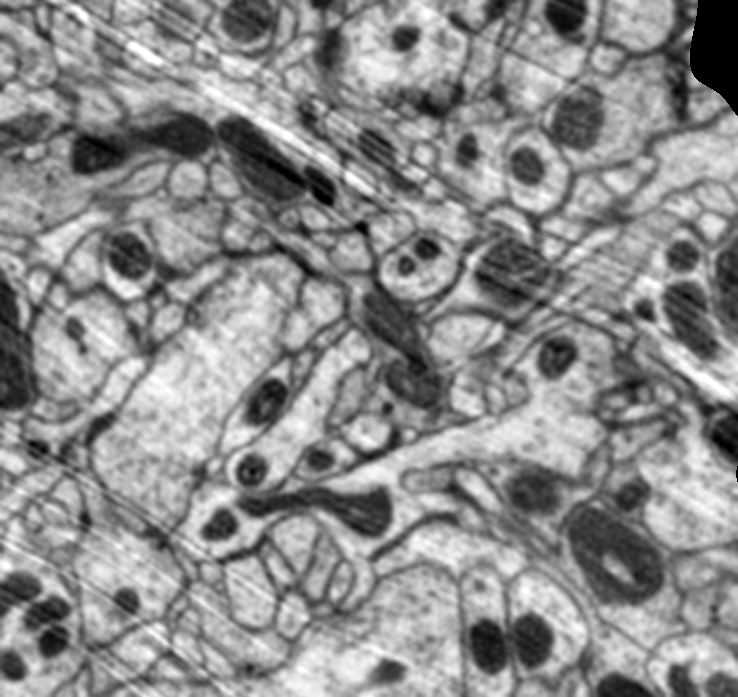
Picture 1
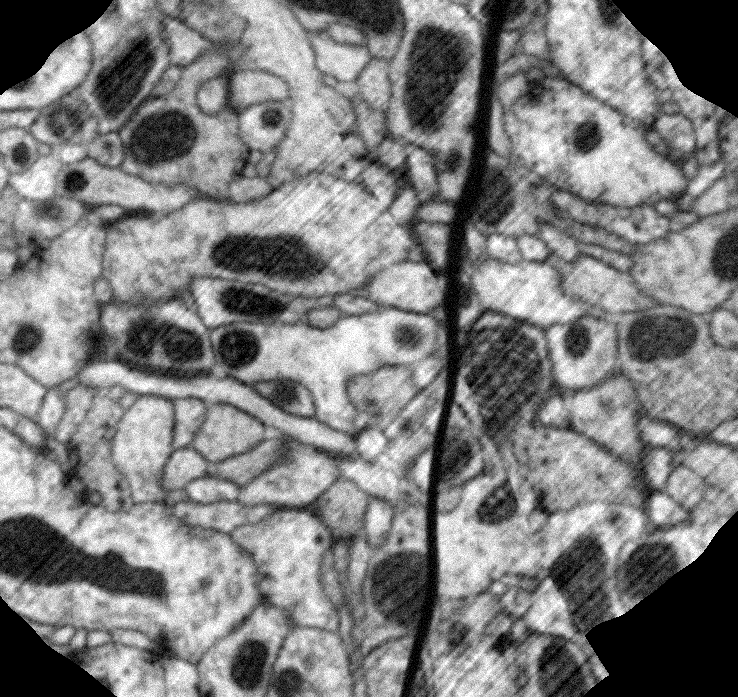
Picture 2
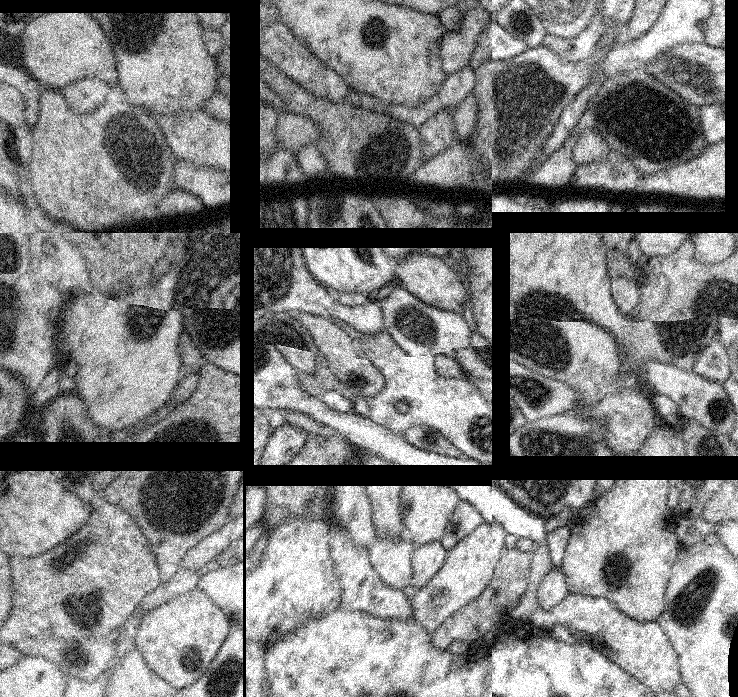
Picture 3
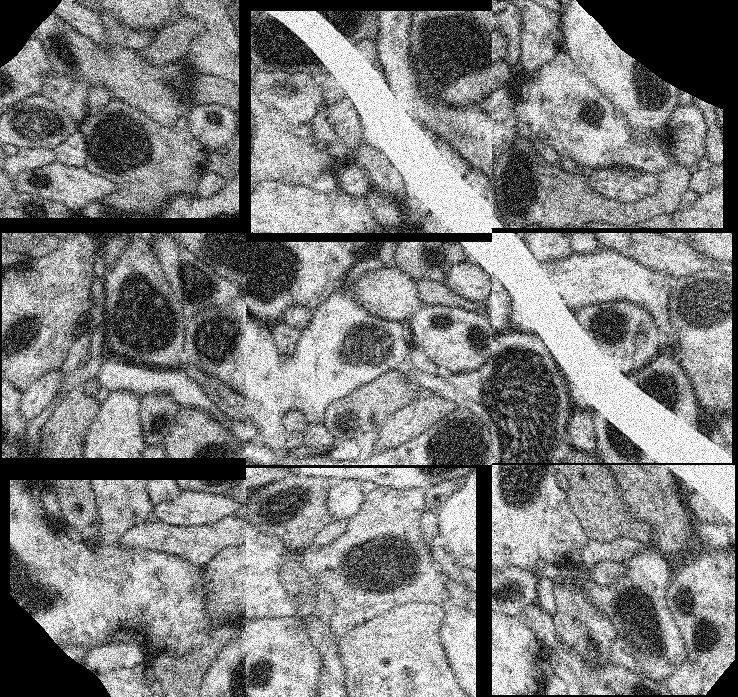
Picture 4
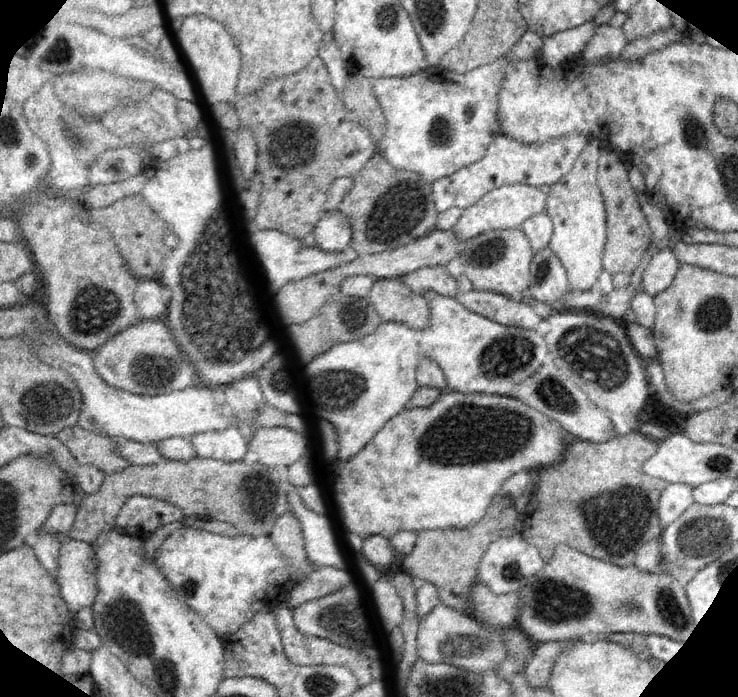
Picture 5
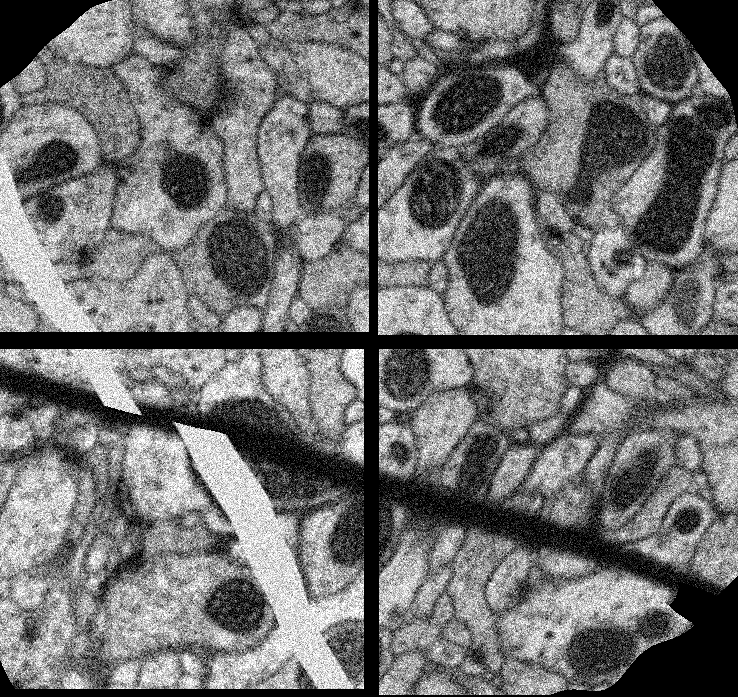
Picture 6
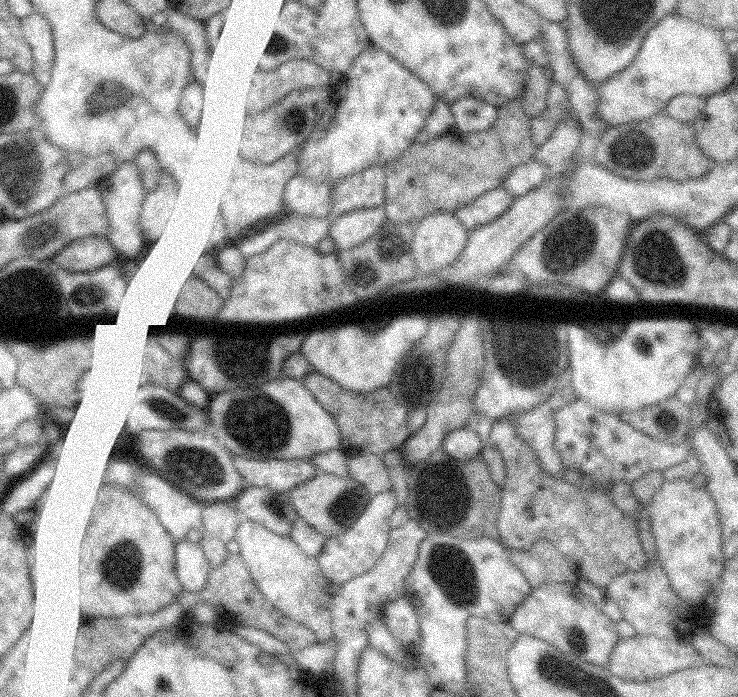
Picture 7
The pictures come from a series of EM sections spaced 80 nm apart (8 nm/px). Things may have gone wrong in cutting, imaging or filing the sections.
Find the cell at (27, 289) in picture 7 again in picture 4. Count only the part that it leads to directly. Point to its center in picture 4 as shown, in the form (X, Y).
(162, 94)

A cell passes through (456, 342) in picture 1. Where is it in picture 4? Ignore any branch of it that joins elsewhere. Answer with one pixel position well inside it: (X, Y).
(406, 424)

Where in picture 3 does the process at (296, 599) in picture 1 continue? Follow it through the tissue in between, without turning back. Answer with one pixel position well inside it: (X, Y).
(427, 560)

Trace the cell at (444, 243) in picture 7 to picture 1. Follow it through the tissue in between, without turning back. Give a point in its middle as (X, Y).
(383, 231)

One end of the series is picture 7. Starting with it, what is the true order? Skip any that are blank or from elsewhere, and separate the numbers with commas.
7, 6, 5, 4, 3, 2, 1

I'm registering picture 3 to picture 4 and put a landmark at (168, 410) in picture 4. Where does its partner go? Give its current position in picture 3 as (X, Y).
(462, 504)

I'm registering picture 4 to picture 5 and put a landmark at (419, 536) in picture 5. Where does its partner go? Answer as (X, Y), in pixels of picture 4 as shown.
(310, 184)

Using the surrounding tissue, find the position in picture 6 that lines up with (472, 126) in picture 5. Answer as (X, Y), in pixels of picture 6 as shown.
(192, 151)

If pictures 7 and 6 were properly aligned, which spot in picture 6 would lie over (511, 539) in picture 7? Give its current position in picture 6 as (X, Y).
(151, 258)

